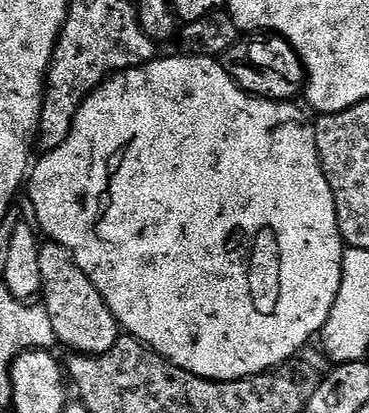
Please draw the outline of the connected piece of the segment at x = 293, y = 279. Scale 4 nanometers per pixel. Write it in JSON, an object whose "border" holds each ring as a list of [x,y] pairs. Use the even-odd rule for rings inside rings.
{"border":[[[155,57],[153,62],[147,62],[145,66],[136,66],[123,73],[114,75],[113,78],[107,78],[101,86],[95,88],[86,97],[80,112],[76,114],[76,120],[72,124],[72,132],[68,132],[68,140],[64,140],[64,144],[60,144],[60,148],[43,153],[41,155],[43,158],[39,162],[37,159],[33,163],[32,173],[28,178],[28,190],[30,186],[30,202],[34,205],[34,214],[38,217],[39,223],[37,222],[37,225],[40,227],[41,233],[43,235],[46,233],[45,237],[49,241],[60,244],[64,248],[68,248],[68,252],[72,252],[72,256],[76,260],[76,264],[80,264],[84,276],[88,276],[88,280],[92,280],[92,284],[96,284],[96,288],[100,292],[100,296],[104,296],[112,316],[129,337],[137,338],[145,346],[151,346],[157,354],[164,356],[172,364],[176,364],[196,376],[211,378],[213,382],[235,382],[237,378],[250,378],[254,374],[262,374],[265,370],[272,370],[289,363],[309,343],[306,341],[313,334],[314,337],[321,335],[324,324],[328,320],[328,316],[332,312],[332,306],[336,304],[336,298],[340,292],[344,243],[342,233],[338,230],[336,200],[332,196],[332,188],[328,184],[320,164],[314,127],[309,121],[306,123],[305,116],[294,107],[295,103],[293,101],[273,102],[271,98],[256,98],[254,95],[246,93],[228,76],[228,72],[222,67],[221,61],[217,58],[181,57]]]}

